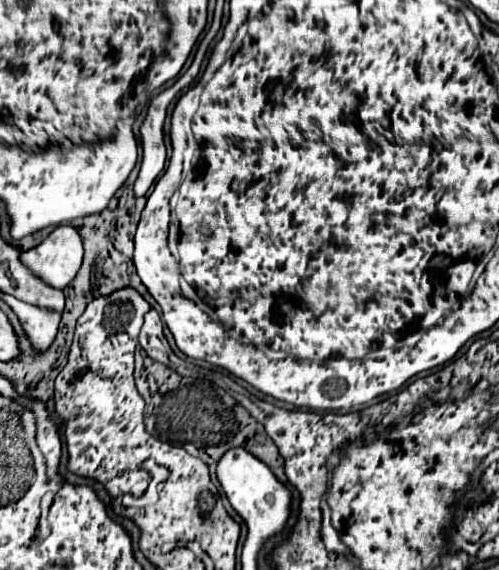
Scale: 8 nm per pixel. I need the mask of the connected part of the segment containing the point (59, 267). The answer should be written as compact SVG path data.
M70 225L56 227L38 247L22 251L26 265L38 279L54 289L64 289L76 277L82 265L82 239Z

